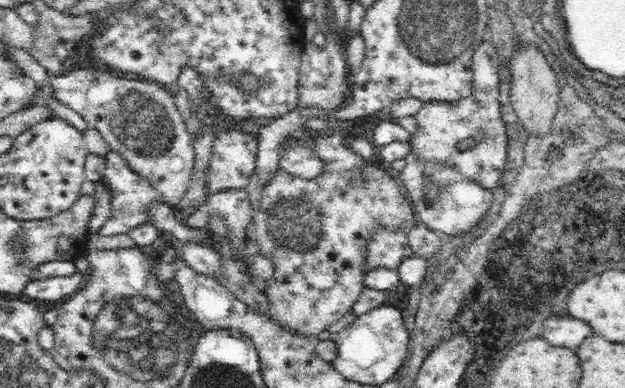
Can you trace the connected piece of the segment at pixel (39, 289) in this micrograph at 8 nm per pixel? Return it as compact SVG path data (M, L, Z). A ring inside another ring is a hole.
M73 271L63 276L53 276L34 283L29 282L24 294L29 294L32 299L52 300L62 299L64 296L75 293L81 284L82 272Z

